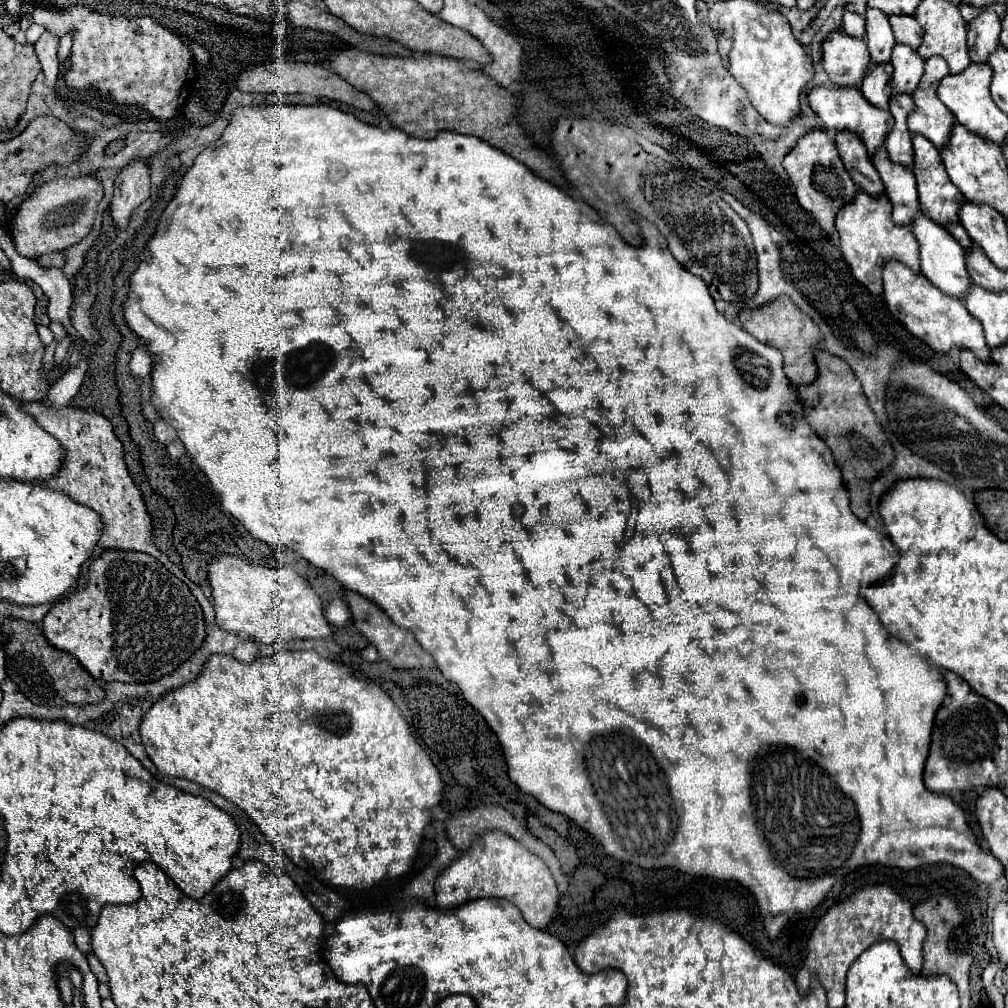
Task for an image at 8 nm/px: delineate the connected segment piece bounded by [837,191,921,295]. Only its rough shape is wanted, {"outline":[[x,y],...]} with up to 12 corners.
{"outline":[[859,191],[837,215],[851,275],[883,293],[883,267],[919,269],[909,227],[887,197]]}

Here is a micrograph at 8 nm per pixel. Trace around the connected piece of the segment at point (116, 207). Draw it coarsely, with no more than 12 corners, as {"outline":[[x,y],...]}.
{"outline":[[143,157],[115,179],[111,215],[127,227],[133,209],[151,193]]}

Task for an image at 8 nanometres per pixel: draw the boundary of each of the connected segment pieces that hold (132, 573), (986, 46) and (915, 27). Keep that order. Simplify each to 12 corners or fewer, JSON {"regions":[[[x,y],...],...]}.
{"regions":[[[105,549],[43,635],[97,681],[143,683],[205,639],[189,587]],[[983,11],[967,25],[973,63],[987,63],[999,47],[1001,21]],[[891,15],[897,43],[919,49],[923,29],[913,15]]]}

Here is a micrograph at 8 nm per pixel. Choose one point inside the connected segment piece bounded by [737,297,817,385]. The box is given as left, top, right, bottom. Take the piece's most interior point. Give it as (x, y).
(781, 324)

